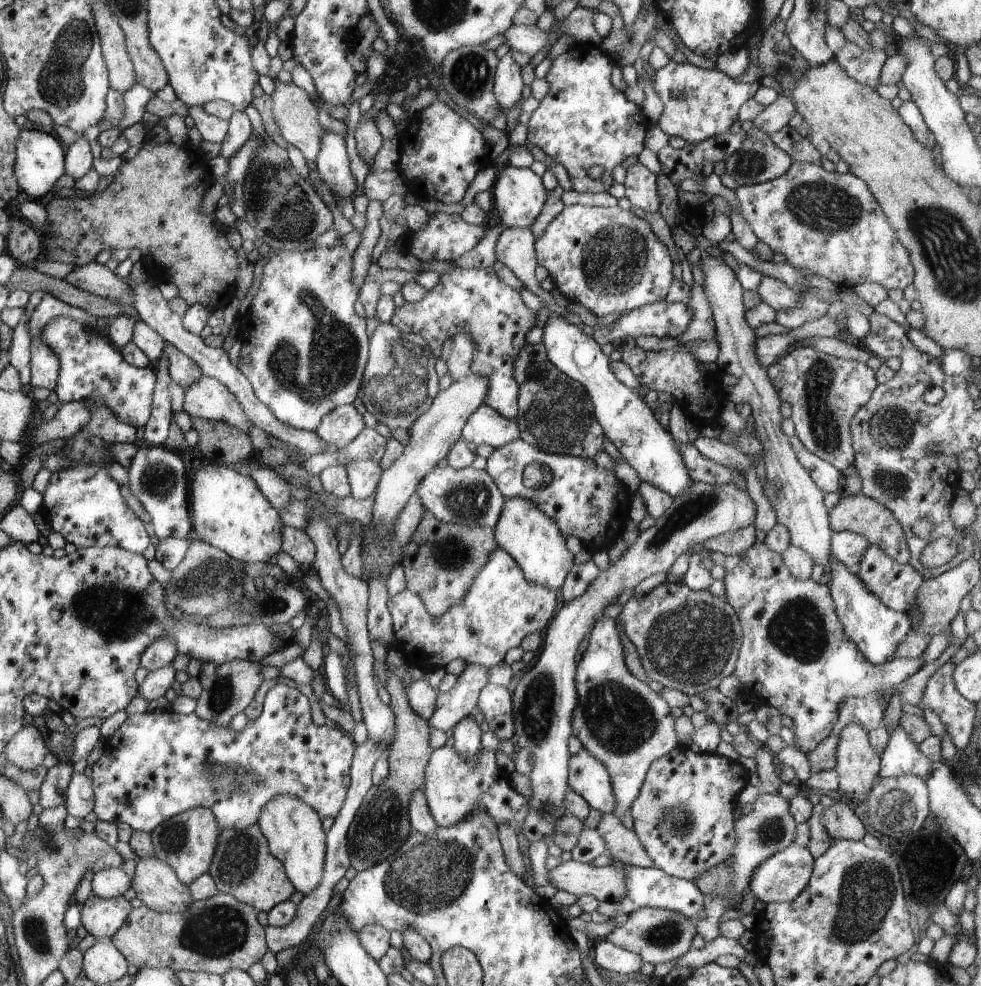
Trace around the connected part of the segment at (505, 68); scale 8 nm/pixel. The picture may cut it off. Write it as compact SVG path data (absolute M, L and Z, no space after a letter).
M512 50L499 59L495 68L493 91L496 100L506 111L512 108L522 98L522 88L525 82L521 77L521 68L512 57Z

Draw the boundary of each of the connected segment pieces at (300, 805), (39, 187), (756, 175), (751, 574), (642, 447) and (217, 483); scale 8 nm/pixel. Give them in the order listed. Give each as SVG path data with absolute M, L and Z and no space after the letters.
M277 795L268 803L258 820L258 826L272 842L272 854L283 862L284 870L295 890L309 895L323 877L325 861L325 836L322 830L322 818L311 807L299 798L288 795Z
M30 125L22 129L15 146L15 174L24 197L40 201L42 196L46 196L54 182L64 174L64 163L64 148L52 136L52 131L46 134Z
M751 128L740 148L726 162L726 173L739 186L755 185L783 175L793 163L762 129Z
M756 541L742 554L727 556L725 562L726 600L736 611L741 624L741 647L732 674L742 684L740 696L745 702L764 703L790 716L793 733L798 738L795 746L799 751L812 752L831 734L844 699L862 698L870 692L878 693L887 688L894 690L924 666L920 657L894 659L879 665L871 663L846 636L828 585L811 578L797 579L784 564L782 555L770 550L765 543Z
M550 315L544 323L542 344L548 360L568 378L579 382L591 398L594 416L607 438L621 451L624 460L636 470L642 481L660 487L671 497L682 494L692 483L688 469L682 460L678 442L660 424L658 416L644 402L639 392L624 386L612 372L609 356L604 355L600 345L586 335L581 327L562 317Z
M219 465L219 468L198 466L192 477L192 510L195 523L193 539L219 548L241 563L266 564L280 552L283 518L247 474L237 473L224 465Z

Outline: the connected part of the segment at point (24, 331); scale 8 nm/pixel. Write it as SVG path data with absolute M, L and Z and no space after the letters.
M25 308L25 316L14 330L10 350L10 364L19 372L22 384L28 384L31 379L30 345L32 339L27 323L28 318L30 317L27 316L27 308Z

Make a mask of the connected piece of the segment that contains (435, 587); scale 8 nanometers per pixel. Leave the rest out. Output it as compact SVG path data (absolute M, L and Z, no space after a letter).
M426 511L421 518L411 541L403 550L403 558L399 562L405 570L407 589L417 594L425 604L428 614L432 616L443 615L450 607L459 603L472 586L473 578L488 560L489 554L498 548L494 529L490 527L464 527L443 523L437 520L432 513Z

